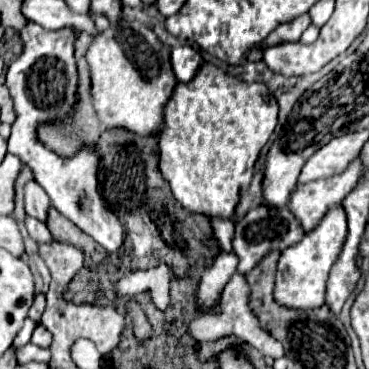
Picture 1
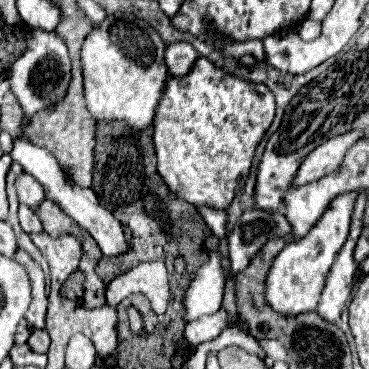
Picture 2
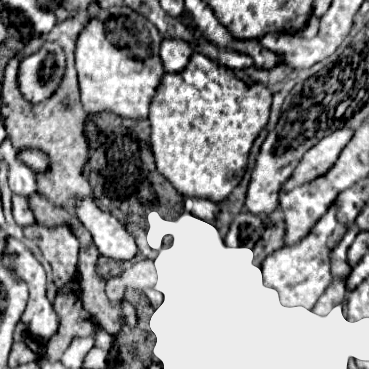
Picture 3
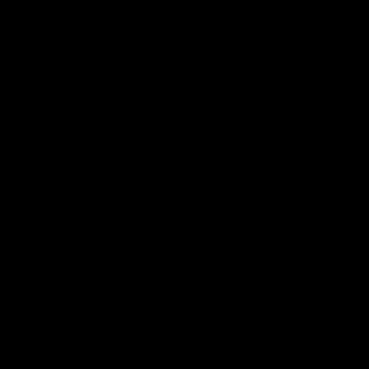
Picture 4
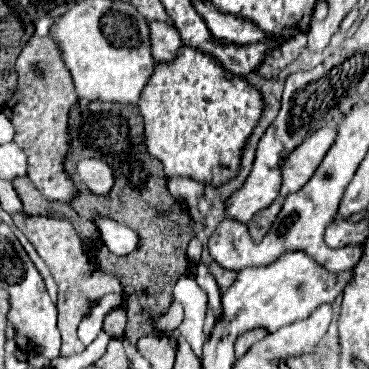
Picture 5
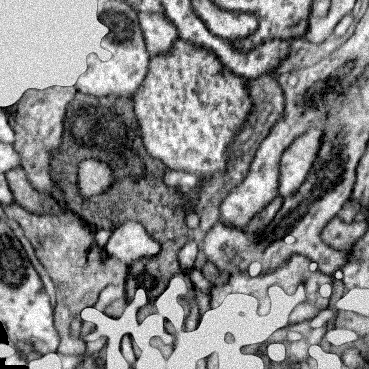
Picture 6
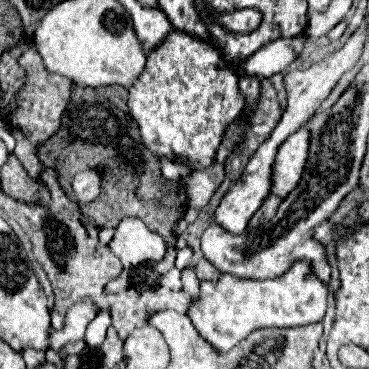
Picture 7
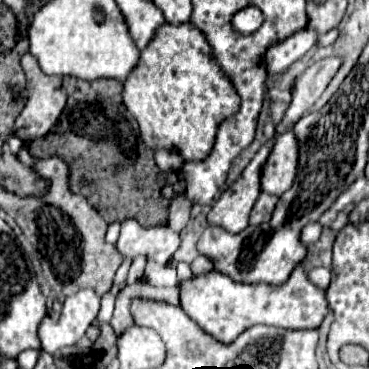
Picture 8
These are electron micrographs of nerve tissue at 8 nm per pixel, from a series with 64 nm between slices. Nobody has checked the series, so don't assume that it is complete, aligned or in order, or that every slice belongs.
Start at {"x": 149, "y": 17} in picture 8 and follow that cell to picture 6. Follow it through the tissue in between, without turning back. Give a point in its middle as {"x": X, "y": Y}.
{"x": 161, "y": 34}

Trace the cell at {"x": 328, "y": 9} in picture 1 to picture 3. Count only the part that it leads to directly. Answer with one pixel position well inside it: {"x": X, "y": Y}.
{"x": 321, "y": 5}

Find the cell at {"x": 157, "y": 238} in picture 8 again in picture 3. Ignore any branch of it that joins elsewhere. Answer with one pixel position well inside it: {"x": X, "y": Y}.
{"x": 112, "y": 239}

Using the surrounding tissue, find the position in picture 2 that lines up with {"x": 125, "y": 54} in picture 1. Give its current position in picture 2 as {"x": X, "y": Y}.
{"x": 125, "y": 54}

